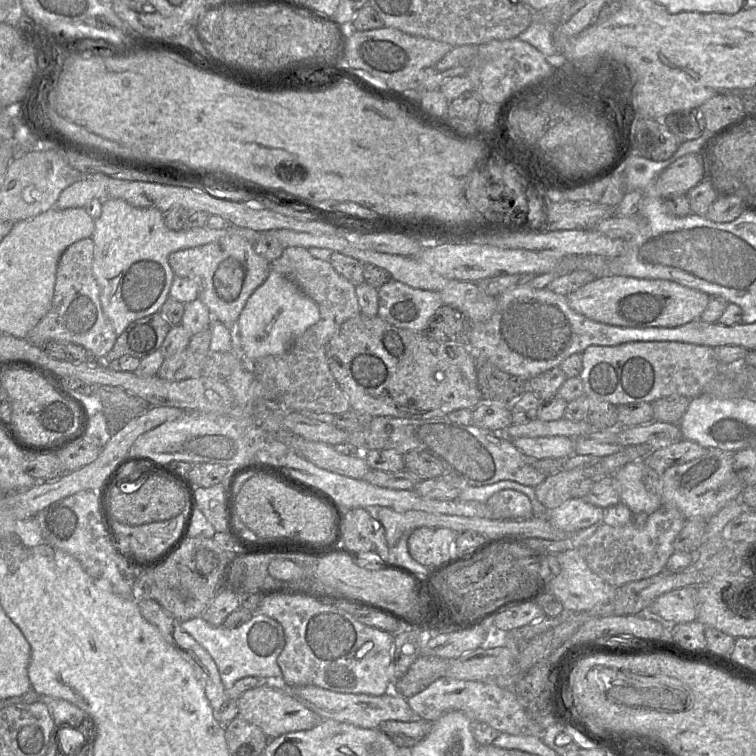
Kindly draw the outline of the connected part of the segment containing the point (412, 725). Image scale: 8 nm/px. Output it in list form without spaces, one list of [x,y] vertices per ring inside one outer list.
[[[422,719],[412,722],[388,720],[381,722],[378,729],[401,749],[411,749],[429,734],[431,726],[432,722]]]

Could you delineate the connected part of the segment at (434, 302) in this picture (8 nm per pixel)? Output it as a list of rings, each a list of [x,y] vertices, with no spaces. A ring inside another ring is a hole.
[[[391,279],[378,290],[378,315],[398,327],[422,332],[442,304],[438,291],[413,288]]]

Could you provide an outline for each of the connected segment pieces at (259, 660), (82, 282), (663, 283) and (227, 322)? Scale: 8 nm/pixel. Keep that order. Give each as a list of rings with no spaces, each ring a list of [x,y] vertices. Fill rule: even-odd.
[[[255,613],[239,627],[227,629],[223,625],[213,626],[200,616],[181,622],[180,626],[210,654],[226,690],[237,680],[248,676],[258,677],[264,682],[284,684],[277,658],[285,646],[285,635],[281,624],[273,618]]]
[[[85,238],[71,244],[61,255],[54,287],[51,307],[47,314],[24,337],[34,346],[42,348],[48,341],[64,341],[83,346],[91,351],[95,359],[102,360],[116,341],[114,329],[105,316],[100,287],[92,270],[94,243]]]
[[[604,276],[573,291],[567,300],[576,312],[604,324],[632,328],[677,327],[699,319],[709,295],[669,280]]]
[[[228,234],[206,245],[175,251],[169,255],[168,262],[176,276],[196,283],[198,298],[207,306],[214,320],[222,322],[229,330],[236,324],[249,297],[270,273],[270,263],[256,253],[249,241],[236,234]]]

